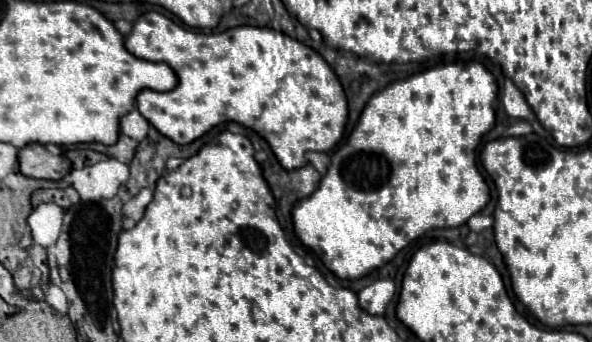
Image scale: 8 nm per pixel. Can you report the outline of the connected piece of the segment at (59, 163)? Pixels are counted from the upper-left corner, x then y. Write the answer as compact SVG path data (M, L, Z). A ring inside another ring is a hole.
M27 145L19 149L19 171L25 177L59 181L71 171L71 161L51 155L43 145Z

